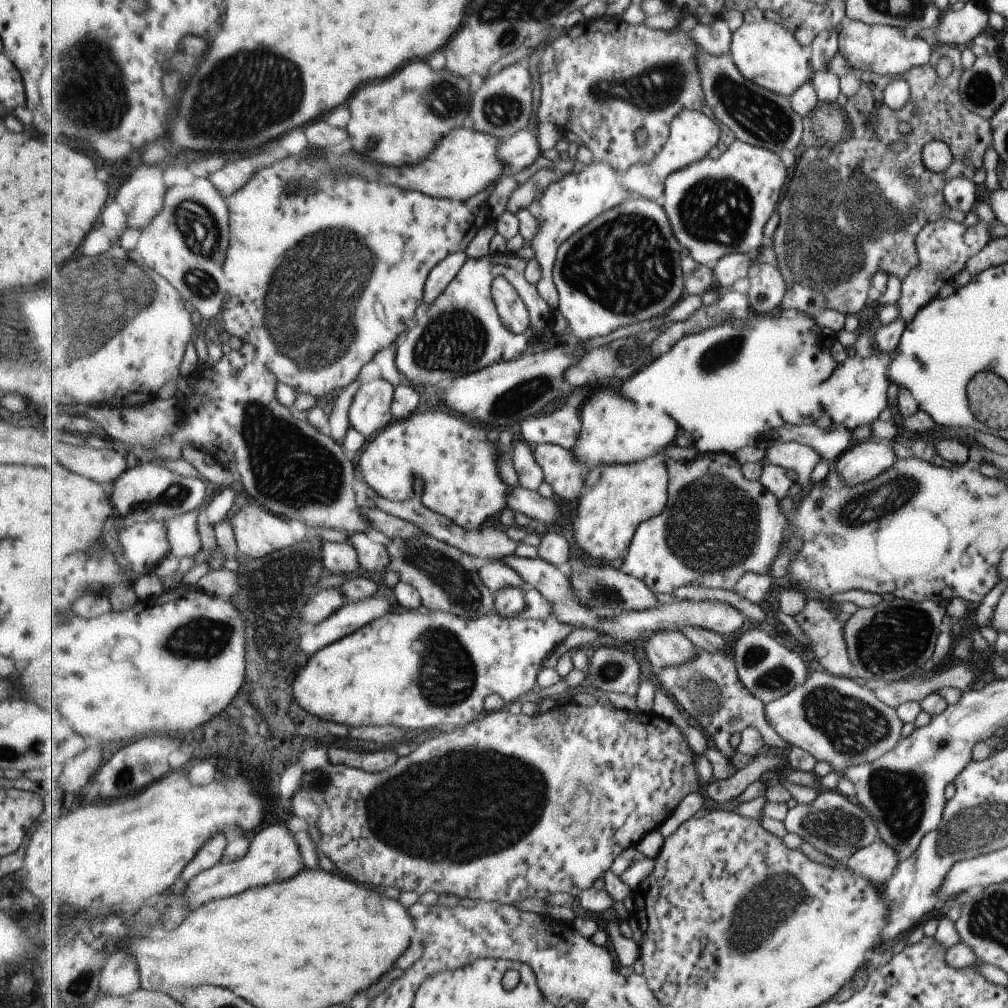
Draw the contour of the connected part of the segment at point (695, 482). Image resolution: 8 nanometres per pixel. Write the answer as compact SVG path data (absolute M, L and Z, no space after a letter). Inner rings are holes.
M710 453L701 454L687 464L683 461L677 461L669 458L669 469L671 474L671 485L669 486L669 508L660 516L654 517L642 524L638 529L637 536L628 554L624 558L622 568L631 575L637 576L644 581L655 593L666 592L666 594L682 588L682 586L702 585L715 589L727 588L736 589L741 578L749 572L757 572L763 575L770 575L777 556L781 553L785 544L787 533L791 527L789 516L780 510L779 498L773 492L766 488L766 485L760 480L750 480L743 471L743 465L735 455L728 453Z

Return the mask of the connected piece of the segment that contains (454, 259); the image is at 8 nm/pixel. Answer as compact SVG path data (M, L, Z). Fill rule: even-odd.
M467 252L450 255L433 270L430 282L427 282L428 290L425 292L425 303L432 306L433 302L436 302L436 299L448 290L449 284L460 274L469 257Z

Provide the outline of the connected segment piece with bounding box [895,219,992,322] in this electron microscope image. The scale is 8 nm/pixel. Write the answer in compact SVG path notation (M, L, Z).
M938 219L927 223L915 238L919 263L901 280L900 298L895 302L899 308L899 317L906 322L912 320L914 314L922 306L910 304L926 304L936 296L940 288L961 272L971 256L980 252L992 240L989 224L978 221L974 226L965 226L950 219Z

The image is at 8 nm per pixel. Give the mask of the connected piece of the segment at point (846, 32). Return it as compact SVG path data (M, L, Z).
M847 19L838 35L839 53L859 74L865 70L890 76L900 76L907 70L926 64L933 51L926 39L918 35L908 38L903 29L888 25L870 25L862 21Z

